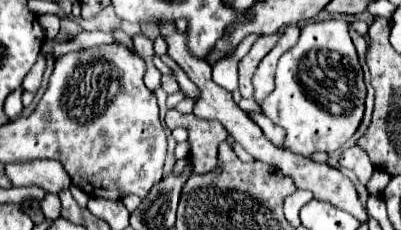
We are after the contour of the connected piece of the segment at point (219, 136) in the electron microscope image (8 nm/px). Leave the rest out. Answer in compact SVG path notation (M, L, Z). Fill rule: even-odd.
M168 110L164 118L168 128L182 126L188 130L188 140L192 144L190 154L194 156L194 172L206 174L216 168L218 160L218 144L226 140L226 128L216 120L200 120L194 114L180 114L176 110Z

